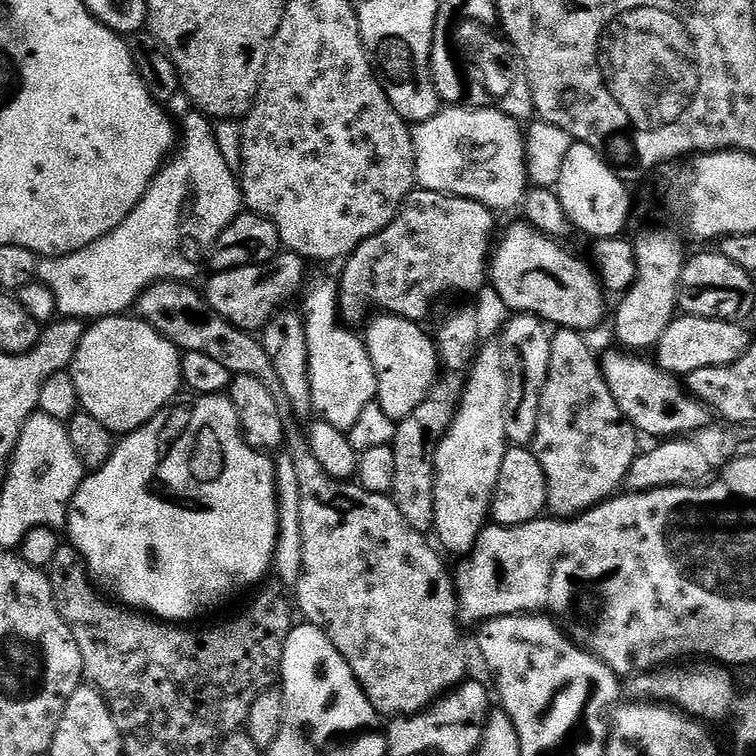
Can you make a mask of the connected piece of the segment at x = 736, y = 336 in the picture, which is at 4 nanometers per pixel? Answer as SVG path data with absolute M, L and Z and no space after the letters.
M679 315L659 340L654 350L654 358L660 368L679 376L687 376L694 370L733 364L744 356L752 343L752 337L744 327L746 326L737 321Z

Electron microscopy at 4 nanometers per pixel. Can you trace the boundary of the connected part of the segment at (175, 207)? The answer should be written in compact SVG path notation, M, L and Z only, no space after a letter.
M192 110L192 113L184 120L184 128L182 124L182 135L178 140L178 147L175 149L174 155L165 163L152 180L152 185L146 190L146 194L138 202L138 206L134 206L134 210L126 217L118 227L110 230L110 234L106 234L102 238L98 238L98 242L90 242L90 246L86 246L82 250L78 250L74 254L66 254L65 256L45 256L41 259L36 275L39 283L44 284L51 289L56 298L57 313L64 318L73 318L82 322L98 321L103 316L118 316L127 313L129 309L135 305L140 299L140 295L152 284L161 282L192 282L195 276L199 274L200 267L205 267L206 261L209 259L212 248L218 242L218 238L226 230L226 226L230 226L230 222L234 222L236 217L242 212L242 193L240 190L240 180L234 168L228 165L228 160L224 157L224 152L220 149L220 140L216 137L213 121L209 117L201 114L199 111Z

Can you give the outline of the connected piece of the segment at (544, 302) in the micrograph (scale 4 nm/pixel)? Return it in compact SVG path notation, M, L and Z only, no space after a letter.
M518 220L518 222L512 223L505 231L504 229L501 231L499 235L497 244L493 249L493 254L490 258L489 263L489 279L490 284L493 284L501 302L508 308L512 309L513 313L523 314L523 315L534 315L539 317L545 323L552 325L556 328L568 328L574 329L578 332L583 332L585 334L591 333L591 328L596 328L600 323L604 320L604 315L609 315L610 312L610 304L608 308L608 304L604 301L604 296L606 297L605 289L602 287L601 281L598 279L597 273L593 271L591 267L587 268L583 262L576 258L574 255L570 254L568 251L564 250L562 247L558 246L559 244L551 235L547 233L542 233L538 229L536 229L530 222L525 220Z

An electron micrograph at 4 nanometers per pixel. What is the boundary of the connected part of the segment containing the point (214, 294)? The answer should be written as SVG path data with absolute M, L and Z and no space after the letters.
M284 250L265 264L253 262L241 268L209 275L206 299L209 306L222 318L229 320L234 327L255 333L257 330L263 330L271 322L273 316L287 305L284 303L291 296L301 295L306 284L304 267L304 257Z

